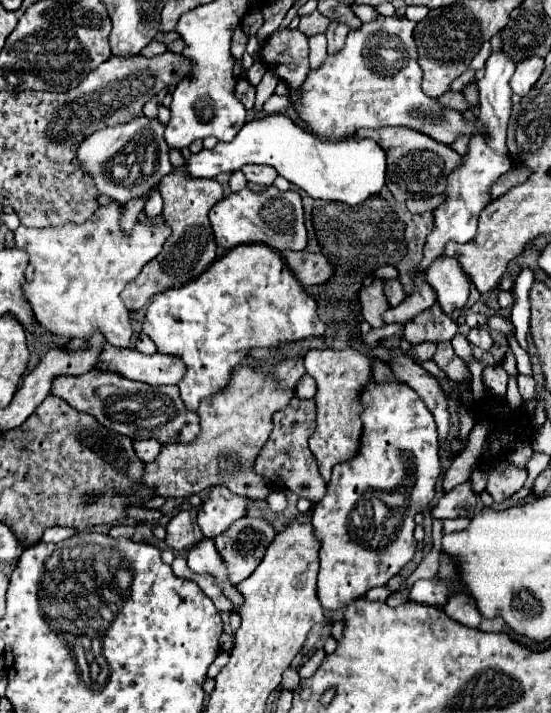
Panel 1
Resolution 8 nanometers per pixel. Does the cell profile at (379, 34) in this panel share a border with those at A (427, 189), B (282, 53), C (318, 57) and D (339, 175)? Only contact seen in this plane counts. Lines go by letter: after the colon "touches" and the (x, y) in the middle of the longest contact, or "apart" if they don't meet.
A: touches (406, 128)
B: touches (302, 81)
C: touches (320, 63)
D: touches (330, 139)

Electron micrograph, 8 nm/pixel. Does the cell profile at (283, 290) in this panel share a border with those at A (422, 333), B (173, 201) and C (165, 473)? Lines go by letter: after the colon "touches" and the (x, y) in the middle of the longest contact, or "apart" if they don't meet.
A: apart
B: touches (180, 286)
C: touches (228, 383)

